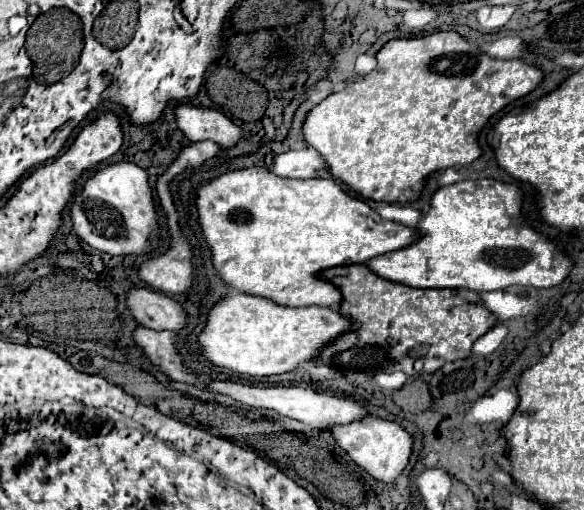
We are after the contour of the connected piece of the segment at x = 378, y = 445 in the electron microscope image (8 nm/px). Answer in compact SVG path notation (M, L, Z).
M365 418L363 422L353 422L347 426L331 428L331 434L337 438L339 446L357 462L365 472L377 478L383 484L395 486L401 472L407 468L411 452L413 452L413 436L401 428L397 422L381 420L381 418Z

